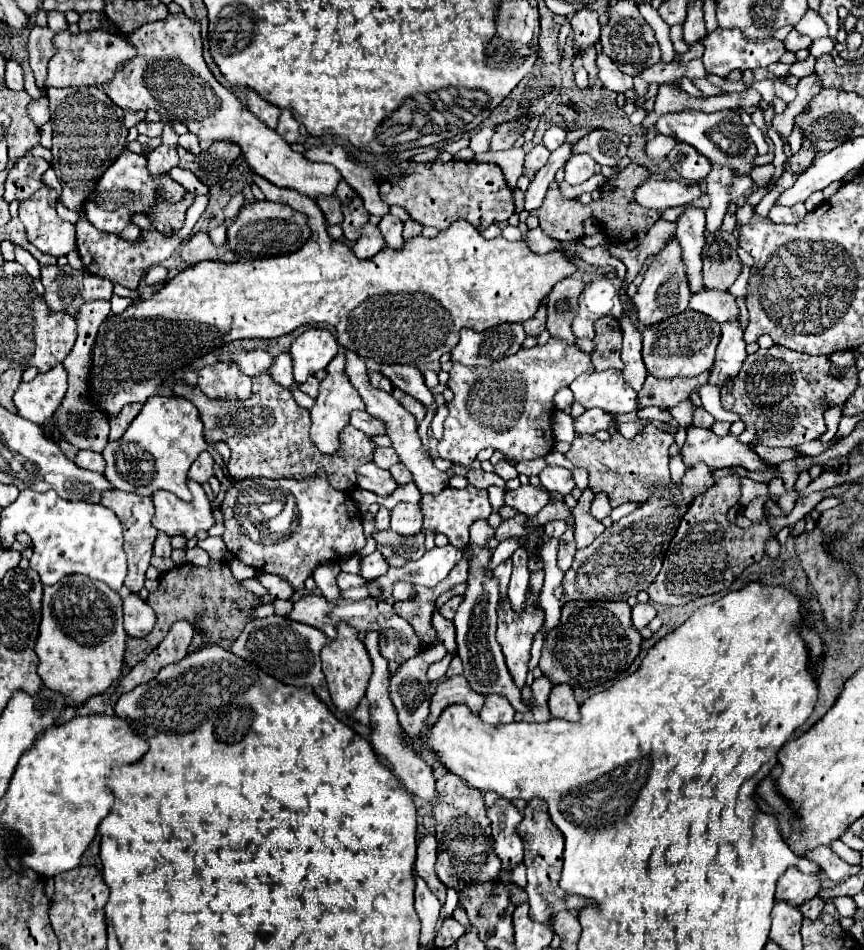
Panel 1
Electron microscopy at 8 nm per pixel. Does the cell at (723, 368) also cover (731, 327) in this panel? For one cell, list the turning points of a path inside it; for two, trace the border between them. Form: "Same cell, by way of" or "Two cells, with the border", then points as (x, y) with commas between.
Same cell, by way of (729, 366)

